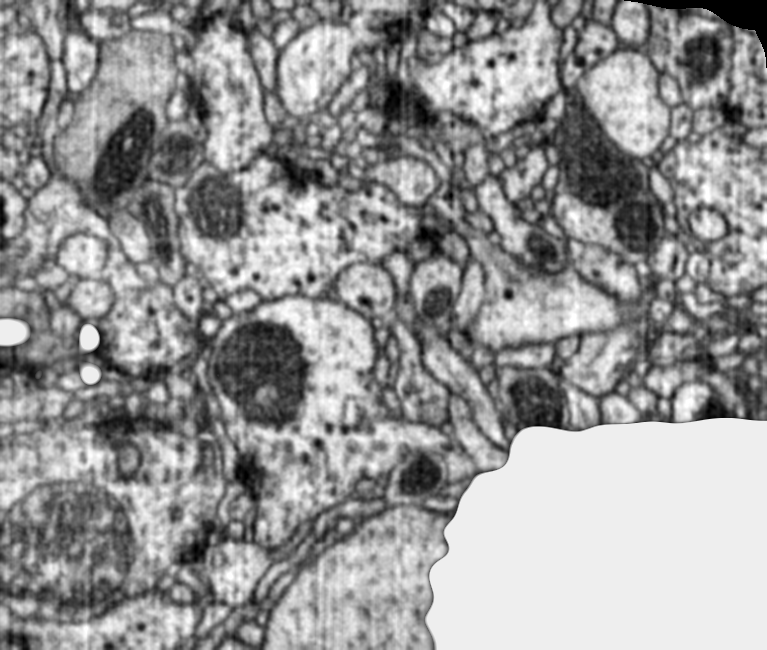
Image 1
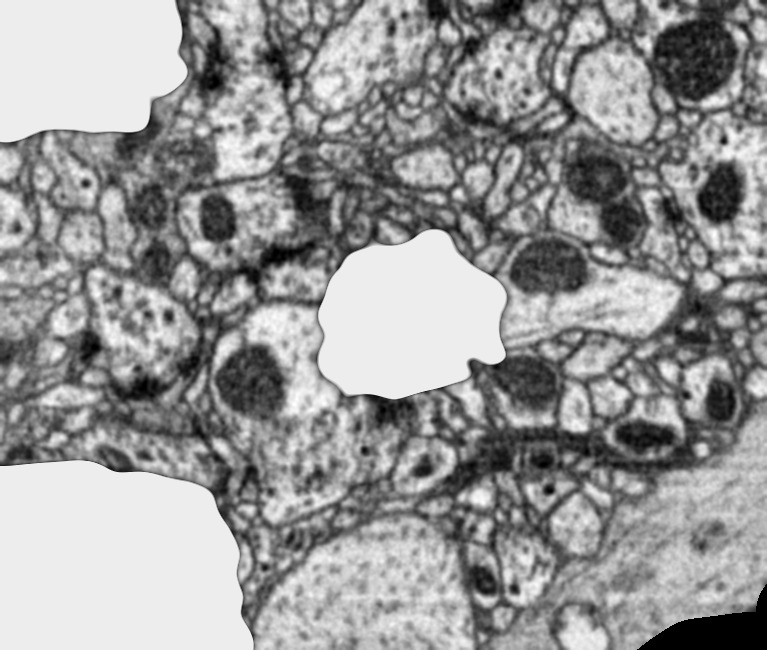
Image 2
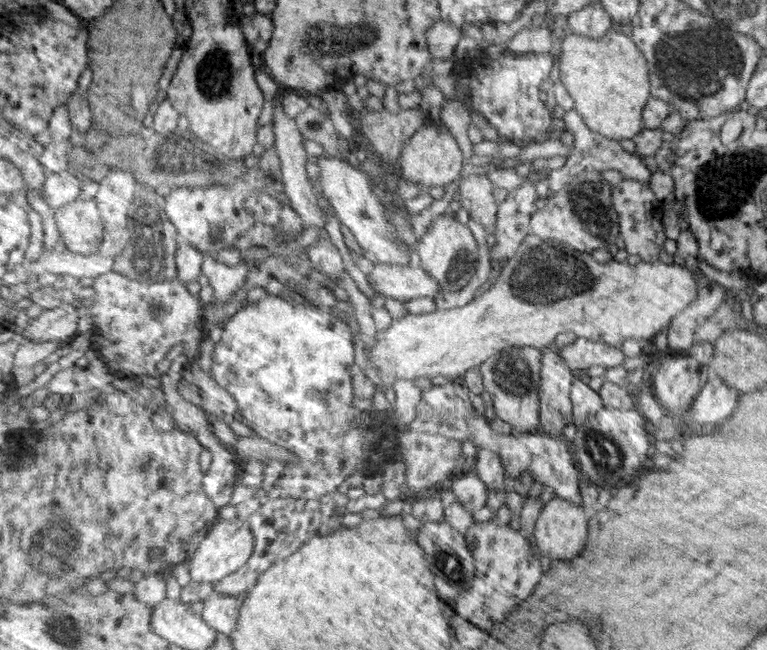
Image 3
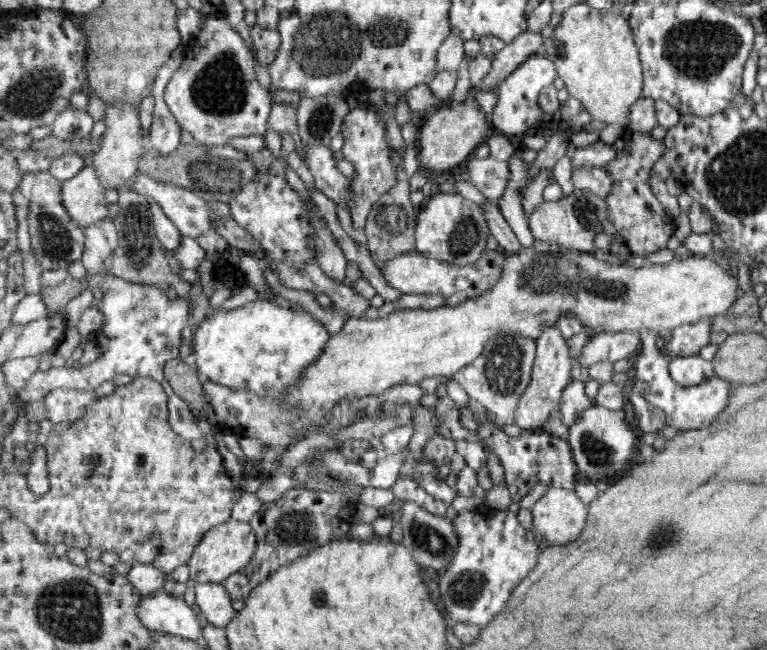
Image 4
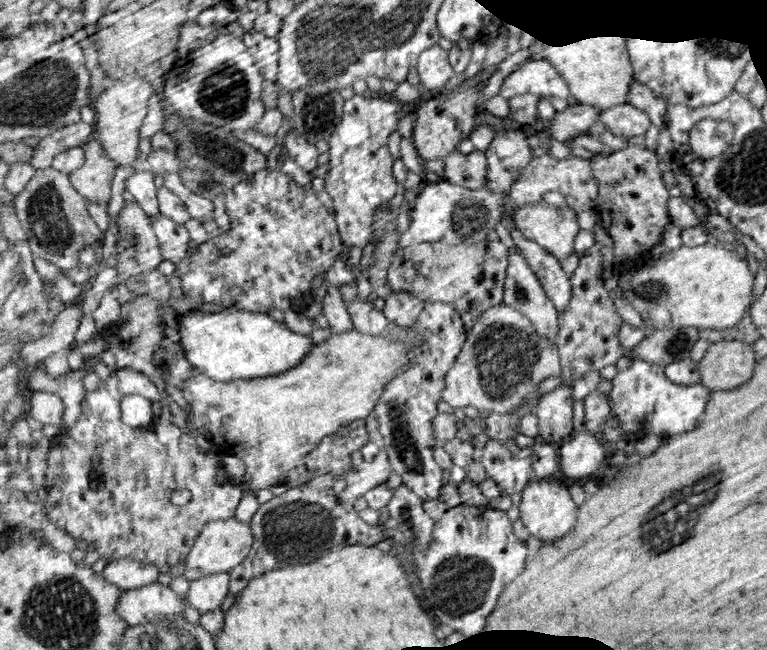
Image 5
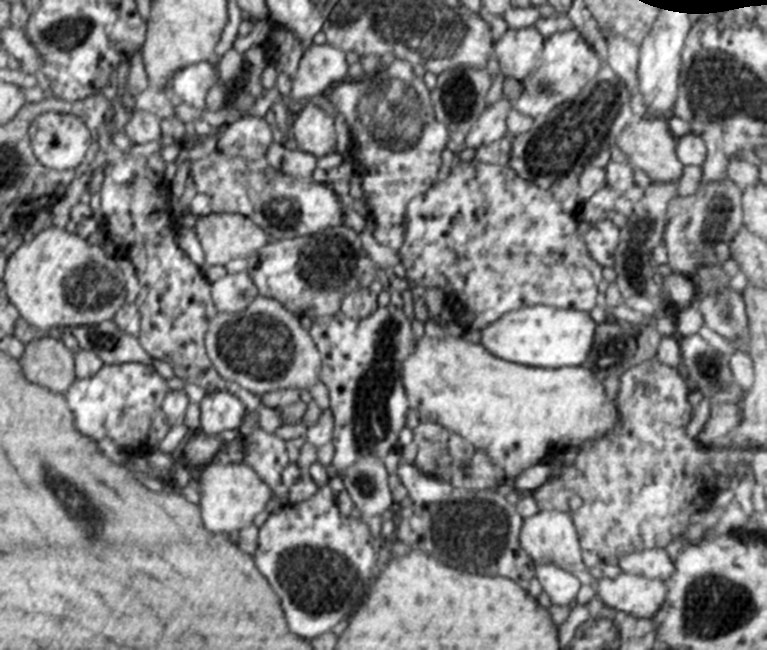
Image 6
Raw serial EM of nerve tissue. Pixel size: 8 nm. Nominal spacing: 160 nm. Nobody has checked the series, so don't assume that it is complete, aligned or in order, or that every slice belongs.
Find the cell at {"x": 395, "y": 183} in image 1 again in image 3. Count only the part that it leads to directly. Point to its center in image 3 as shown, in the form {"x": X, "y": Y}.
{"x": 435, "y": 156}

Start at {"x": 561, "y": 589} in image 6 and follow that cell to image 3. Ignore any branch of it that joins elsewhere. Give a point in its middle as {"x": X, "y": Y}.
{"x": 223, "y": 611}

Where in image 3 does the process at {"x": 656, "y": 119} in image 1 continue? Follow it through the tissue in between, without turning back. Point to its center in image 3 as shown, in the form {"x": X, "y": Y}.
{"x": 609, "y": 79}

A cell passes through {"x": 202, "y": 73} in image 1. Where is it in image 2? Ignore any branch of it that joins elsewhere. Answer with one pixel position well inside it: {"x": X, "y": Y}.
{"x": 254, "y": 125}

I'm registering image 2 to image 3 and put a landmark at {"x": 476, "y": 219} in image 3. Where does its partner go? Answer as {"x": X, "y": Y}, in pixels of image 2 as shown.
{"x": 477, "y": 209}

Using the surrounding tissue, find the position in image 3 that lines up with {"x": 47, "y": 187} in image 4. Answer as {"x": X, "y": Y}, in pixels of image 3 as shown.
{"x": 55, "y": 200}

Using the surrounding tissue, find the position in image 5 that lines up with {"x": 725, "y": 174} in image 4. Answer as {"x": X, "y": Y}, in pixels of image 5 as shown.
{"x": 730, "y": 176}

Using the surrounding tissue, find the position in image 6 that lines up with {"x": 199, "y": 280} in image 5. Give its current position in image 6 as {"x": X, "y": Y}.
{"x": 565, "y": 281}

